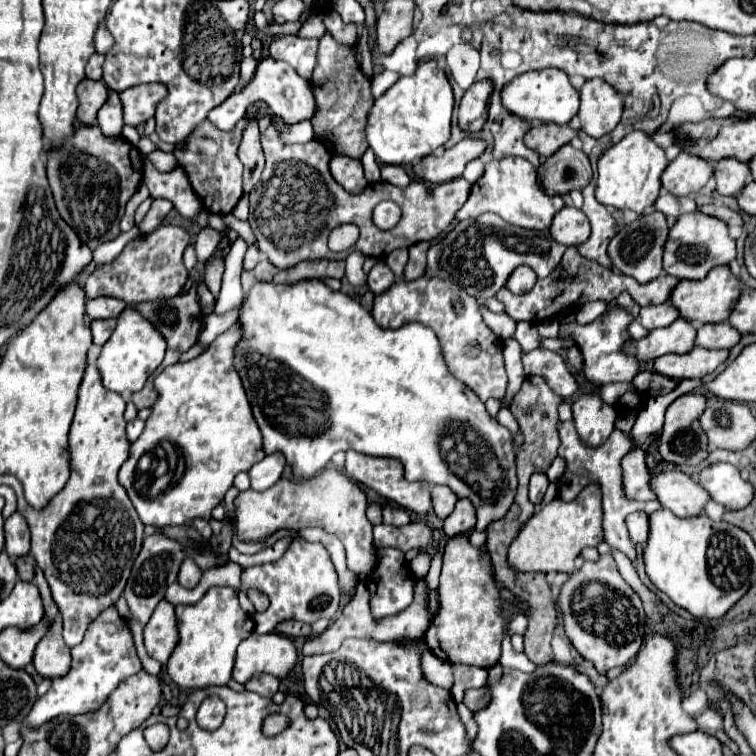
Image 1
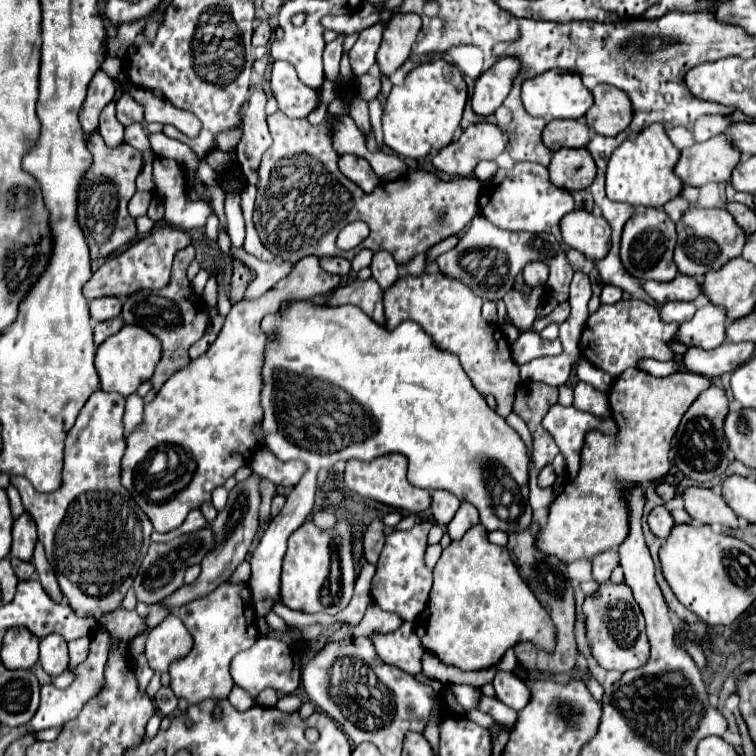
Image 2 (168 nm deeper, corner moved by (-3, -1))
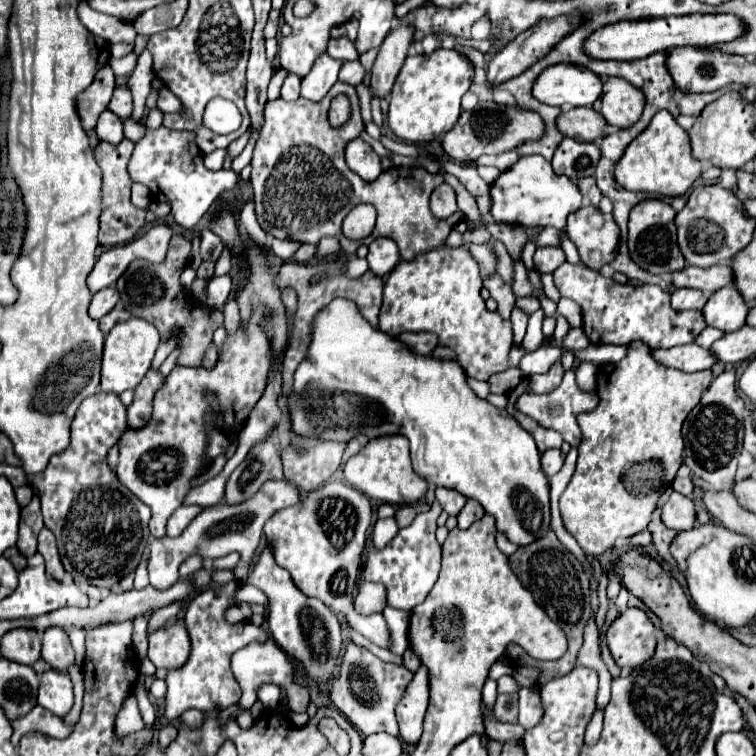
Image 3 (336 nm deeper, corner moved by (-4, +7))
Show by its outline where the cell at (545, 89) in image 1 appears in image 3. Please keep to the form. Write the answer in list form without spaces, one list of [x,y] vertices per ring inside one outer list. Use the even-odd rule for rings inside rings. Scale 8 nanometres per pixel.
[[[558,63],[546,67],[534,81],[532,95],[554,107],[586,107],[602,93],[602,81],[586,67],[572,63]]]

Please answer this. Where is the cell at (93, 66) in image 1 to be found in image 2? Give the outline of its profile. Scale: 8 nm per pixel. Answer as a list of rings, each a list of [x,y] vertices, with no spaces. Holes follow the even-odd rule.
[[[107,55],[107,59],[105,59],[103,65],[101,65],[101,69],[103,69],[111,79],[117,79],[121,67],[123,67],[123,63],[121,63],[117,57],[111,57],[111,55]]]

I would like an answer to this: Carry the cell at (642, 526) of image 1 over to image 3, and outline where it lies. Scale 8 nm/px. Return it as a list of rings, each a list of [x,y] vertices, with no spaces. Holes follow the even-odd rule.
[[[672,493],[670,499],[662,505],[662,523],[668,529],[674,529],[674,531],[692,529],[694,519],[696,519],[696,509],[692,499],[680,493]]]

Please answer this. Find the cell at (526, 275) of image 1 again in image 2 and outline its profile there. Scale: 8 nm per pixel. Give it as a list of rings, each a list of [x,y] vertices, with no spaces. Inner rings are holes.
[[[533,261],[533,263],[525,265],[523,277],[525,277],[525,283],[529,287],[535,287],[535,285],[543,285],[545,287],[547,277],[549,277],[549,267],[543,261]]]

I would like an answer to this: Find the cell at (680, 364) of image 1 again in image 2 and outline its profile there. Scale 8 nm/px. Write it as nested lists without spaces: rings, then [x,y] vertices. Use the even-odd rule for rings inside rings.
[[[725,341],[717,349],[703,351],[703,349],[689,349],[685,353],[683,365],[687,371],[703,375],[703,377],[721,377],[723,373],[731,373],[743,363],[747,363],[753,355],[755,343],[729,343]]]

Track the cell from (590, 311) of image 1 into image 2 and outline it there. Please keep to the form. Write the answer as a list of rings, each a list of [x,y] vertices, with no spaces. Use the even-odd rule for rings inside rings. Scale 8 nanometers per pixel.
[[[605,285],[601,293],[601,303],[617,303],[621,297],[623,297],[623,291],[619,291],[619,287]]]

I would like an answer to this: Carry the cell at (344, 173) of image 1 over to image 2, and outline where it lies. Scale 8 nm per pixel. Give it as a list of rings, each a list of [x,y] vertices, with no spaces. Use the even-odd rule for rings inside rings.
[[[341,155],[339,169],[345,177],[349,177],[353,183],[357,183],[365,193],[371,193],[379,183],[379,177],[371,169],[371,165],[365,159],[359,159],[357,155]]]

